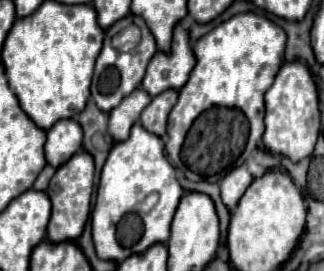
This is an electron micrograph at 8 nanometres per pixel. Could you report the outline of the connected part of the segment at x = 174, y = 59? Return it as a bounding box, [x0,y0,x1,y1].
[143,22,195,96]

